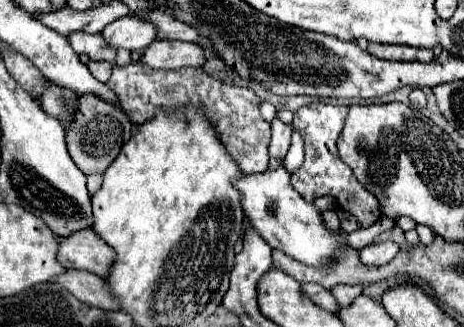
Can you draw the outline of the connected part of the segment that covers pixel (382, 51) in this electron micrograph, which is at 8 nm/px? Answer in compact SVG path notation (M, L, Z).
M370 44L368 52L374 58L380 60L396 60L396 62L432 62L434 54L432 50L424 48L412 48L412 46L380 46L380 44Z

